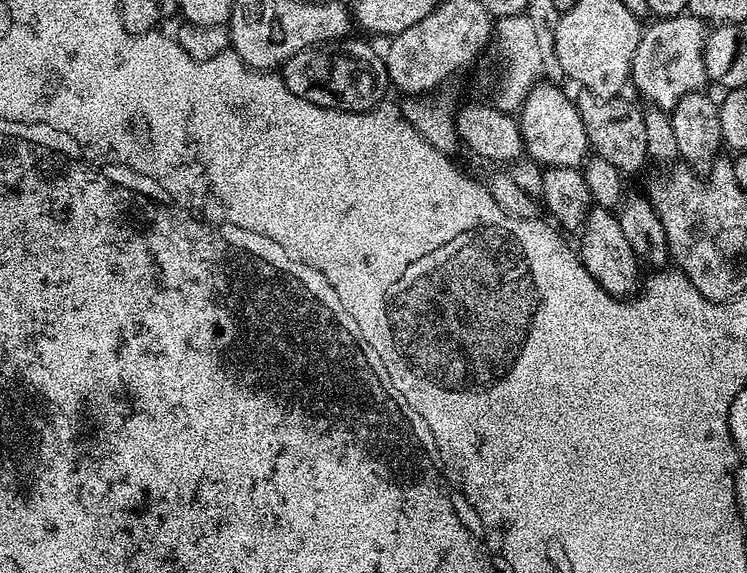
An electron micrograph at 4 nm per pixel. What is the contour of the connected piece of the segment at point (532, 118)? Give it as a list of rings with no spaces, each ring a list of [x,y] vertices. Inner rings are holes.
[[[537,82],[529,90],[524,107],[518,113],[524,150],[527,159],[536,161],[544,168],[580,168],[589,159],[590,145],[575,99],[571,95],[568,97],[560,87],[556,82]]]

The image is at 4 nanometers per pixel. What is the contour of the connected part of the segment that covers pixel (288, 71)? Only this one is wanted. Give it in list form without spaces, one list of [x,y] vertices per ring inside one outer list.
[[[352,39],[307,48],[290,57],[278,72],[286,90],[319,108],[343,112],[368,112],[375,108],[385,99],[384,91],[389,91],[388,69],[379,51],[376,53],[364,40]]]

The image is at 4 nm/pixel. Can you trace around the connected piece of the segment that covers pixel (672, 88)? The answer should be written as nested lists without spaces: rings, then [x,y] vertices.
[[[687,14],[665,20],[653,19],[651,23],[641,31],[638,50],[634,50],[630,84],[652,103],[649,105],[653,109],[671,110],[683,96],[703,89],[709,83],[704,49],[710,28],[705,21]]]

